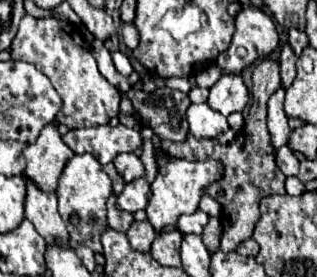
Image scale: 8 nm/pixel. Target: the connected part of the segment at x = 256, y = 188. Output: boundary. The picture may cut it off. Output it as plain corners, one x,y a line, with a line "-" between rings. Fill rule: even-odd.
273,58
261,60
253,70
253,88
251,88
253,104
245,118
245,126
235,136
235,140
229,142
227,146
221,146
217,140
215,142
197,140
191,134
187,134
187,138
183,142
161,140
161,148
171,156
181,156
187,160
201,160
207,154
211,154
213,158
217,158
225,164
223,180
219,180
207,188
207,194
213,196
223,206
223,210
221,210
221,218
223,218
223,226
225,226
223,238
221,238
223,252
235,252
241,242
245,242
247,238
253,236
255,224
261,218
261,212
259,212
261,198
285,192
285,174
277,168
277,162
275,162
277,148
271,144
271,134
267,130
267,100
273,96
273,92
279,86
281,86
279,62

